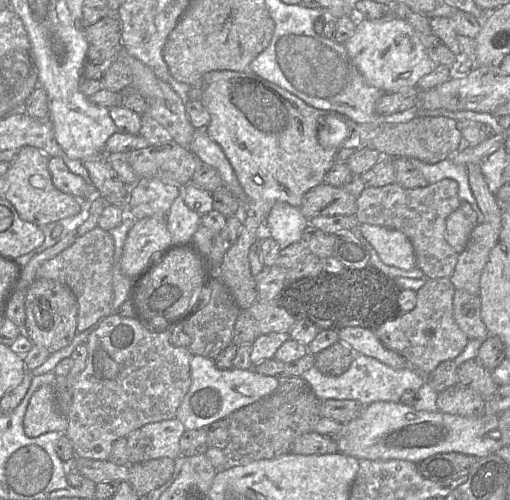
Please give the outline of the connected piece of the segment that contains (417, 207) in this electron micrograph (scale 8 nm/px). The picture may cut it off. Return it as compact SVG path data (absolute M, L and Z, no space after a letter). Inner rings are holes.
M443 179L439 182L419 188L405 188L398 183L383 187L368 187L357 198L355 217L358 224L371 224L394 229L405 234L411 241L416 267L424 273L426 279L450 278L454 272L458 254L445 239L446 219L459 208L458 184L453 179Z

